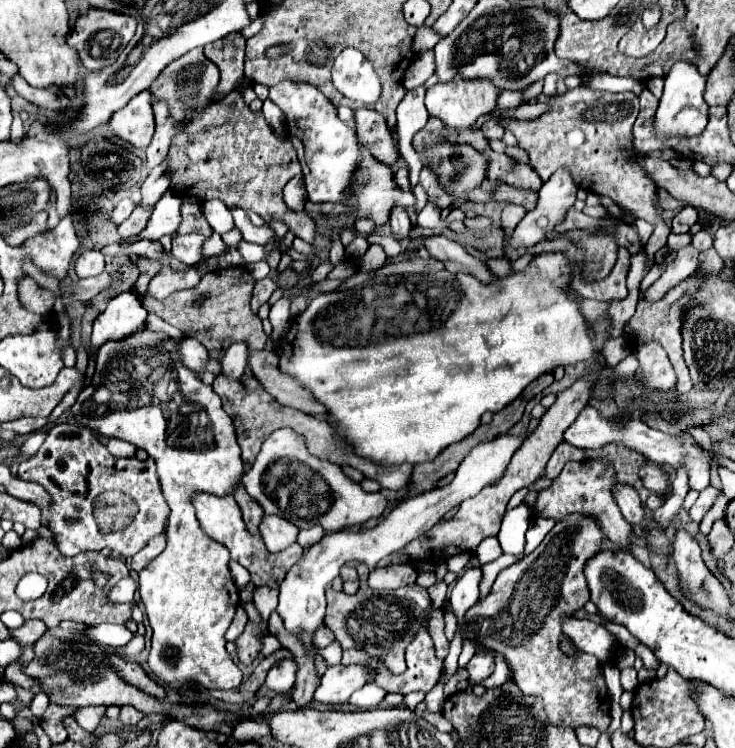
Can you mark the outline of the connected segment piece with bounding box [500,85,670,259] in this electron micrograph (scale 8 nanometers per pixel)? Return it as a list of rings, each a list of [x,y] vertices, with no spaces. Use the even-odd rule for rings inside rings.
[[[580,85],[576,89],[566,91],[564,97],[556,97],[552,109],[548,113],[544,113],[538,121],[518,121],[518,119],[502,117],[500,123],[514,133],[514,137],[518,139],[518,145],[530,157],[530,167],[534,171],[538,171],[542,181],[550,179],[556,169],[568,167],[574,183],[580,189],[610,197],[618,207],[624,207],[624,211],[628,211],[634,219],[644,219],[644,221],[652,223],[654,233],[652,233],[652,239],[646,245],[646,253],[650,255],[650,259],[654,259],[654,253],[666,245],[666,237],[668,237],[670,229],[660,219],[658,207],[654,205],[654,197],[656,197],[654,183],[646,177],[646,173],[644,173],[644,169],[640,165],[628,163],[624,159],[624,155],[620,153],[622,143],[626,143],[626,147],[628,145],[632,147],[632,133],[630,131],[632,131],[636,115],[638,115],[638,97],[636,95],[632,95],[632,93],[620,93],[620,95],[618,93],[600,93],[600,91],[592,91],[592,89],[584,87],[584,85]]]

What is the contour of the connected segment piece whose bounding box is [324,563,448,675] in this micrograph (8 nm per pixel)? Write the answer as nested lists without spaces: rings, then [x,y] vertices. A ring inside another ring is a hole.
[[[360,563],[356,565],[356,571],[360,575],[360,589],[356,595],[336,593],[334,589],[326,591],[328,609],[326,609],[324,625],[334,633],[334,637],[354,639],[356,649],[364,649],[370,657],[376,657],[378,661],[382,661],[390,673],[400,675],[404,669],[404,649],[416,637],[416,631],[420,629],[420,623],[424,623],[424,617],[426,617],[428,633],[432,635],[432,641],[434,641],[435,654],[440,659],[448,655],[448,639],[444,635],[444,611],[432,607],[432,599],[426,589],[414,583],[394,591],[378,593],[370,589],[366,583],[368,565]]]

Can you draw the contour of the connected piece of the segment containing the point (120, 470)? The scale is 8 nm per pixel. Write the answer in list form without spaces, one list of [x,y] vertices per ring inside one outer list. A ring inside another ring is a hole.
[[[56,423],[48,429],[48,437],[38,449],[36,455],[22,459],[18,465],[18,477],[40,483],[52,495],[52,523],[56,545],[64,555],[76,555],[80,551],[102,551],[110,549],[120,555],[124,561],[132,559],[138,551],[142,551],[152,539],[152,535],[160,535],[168,523],[168,503],[162,495],[156,465],[148,457],[140,461],[118,459],[108,453],[108,449],[100,443],[100,439],[84,425]],[[104,491],[122,491],[134,499],[138,505],[138,513],[128,527],[120,533],[102,533],[92,517],[92,503]]]

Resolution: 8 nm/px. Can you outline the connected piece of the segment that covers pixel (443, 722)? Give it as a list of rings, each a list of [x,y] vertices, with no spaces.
[[[425,711],[421,716],[441,732],[451,732],[453,730],[452,724],[440,712],[430,713]]]

